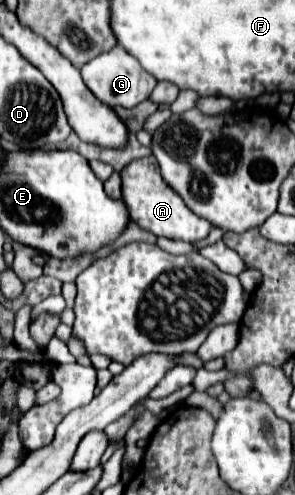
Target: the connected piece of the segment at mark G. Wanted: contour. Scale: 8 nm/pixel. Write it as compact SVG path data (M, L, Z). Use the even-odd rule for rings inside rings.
M119 44L113 50L99 54L91 62L87 62L81 68L81 76L83 76L83 82L87 84L87 88L95 94L95 98L99 98L101 102L105 102L111 108L113 106L123 106L123 108L137 106L139 102L149 98L149 94L153 92L153 88L157 84L157 80L139 66L137 58L127 54Z

